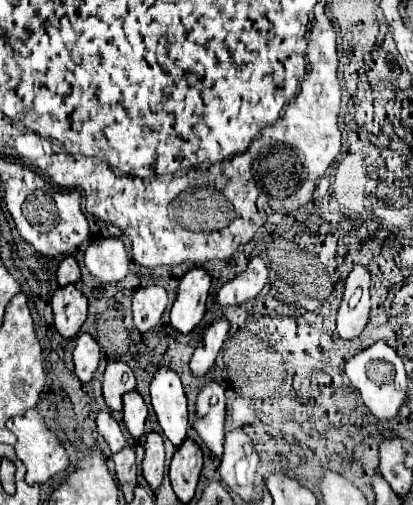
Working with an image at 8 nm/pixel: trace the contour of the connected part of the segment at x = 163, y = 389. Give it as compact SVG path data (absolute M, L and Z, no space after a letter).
M159 368L151 382L151 404L159 426L175 448L183 444L189 428L187 398L179 376L169 368Z

